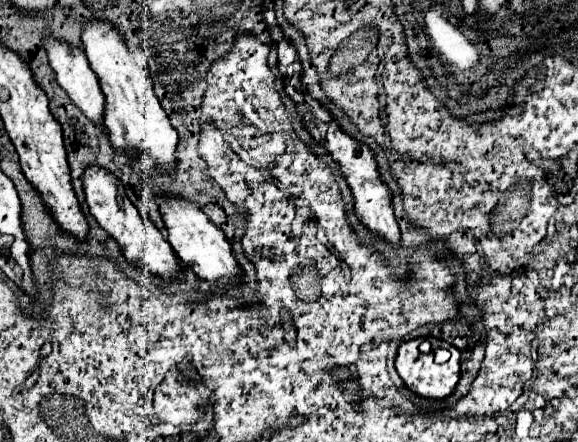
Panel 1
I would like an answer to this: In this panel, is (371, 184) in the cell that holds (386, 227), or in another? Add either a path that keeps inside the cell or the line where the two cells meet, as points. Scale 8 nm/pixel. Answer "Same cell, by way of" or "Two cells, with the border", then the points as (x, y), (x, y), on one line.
Same cell, by way of (376, 206)

